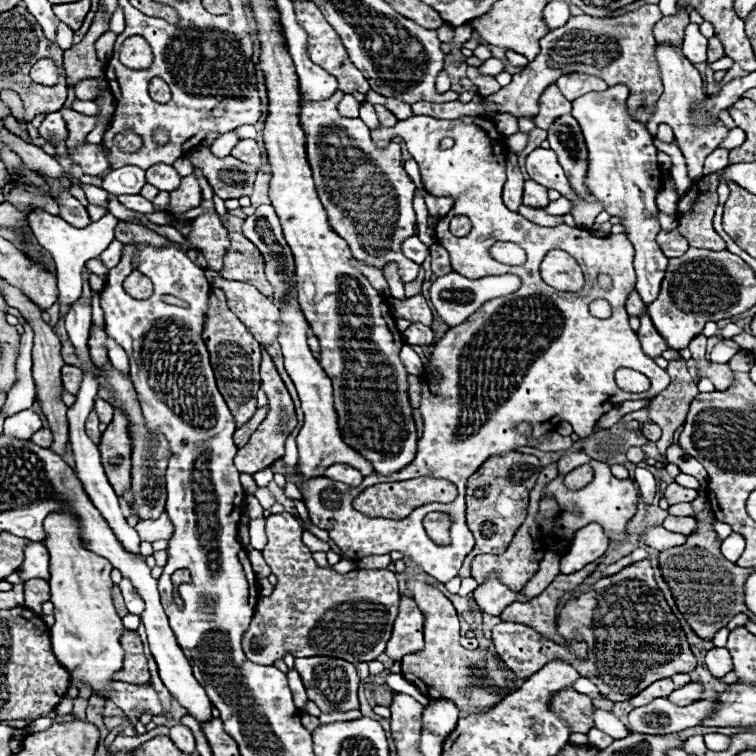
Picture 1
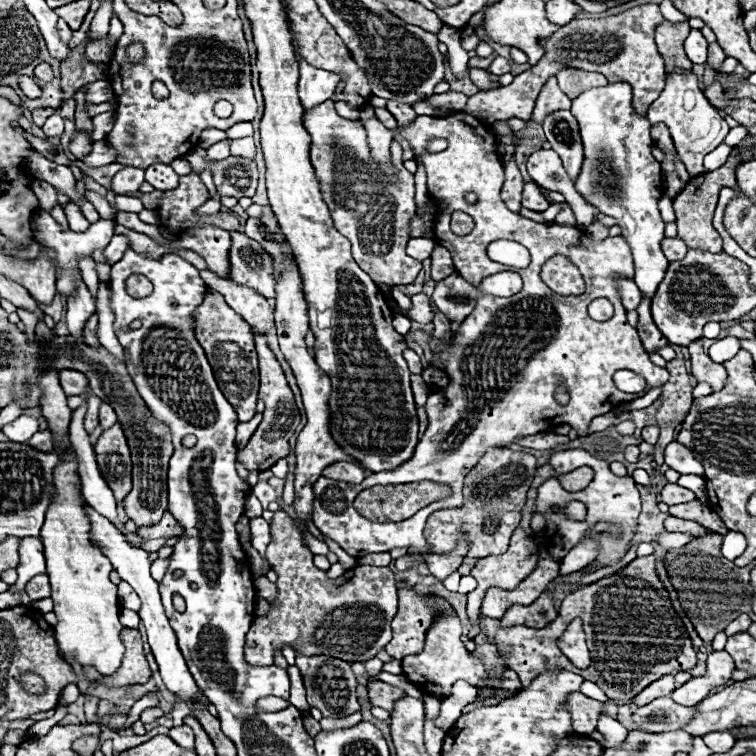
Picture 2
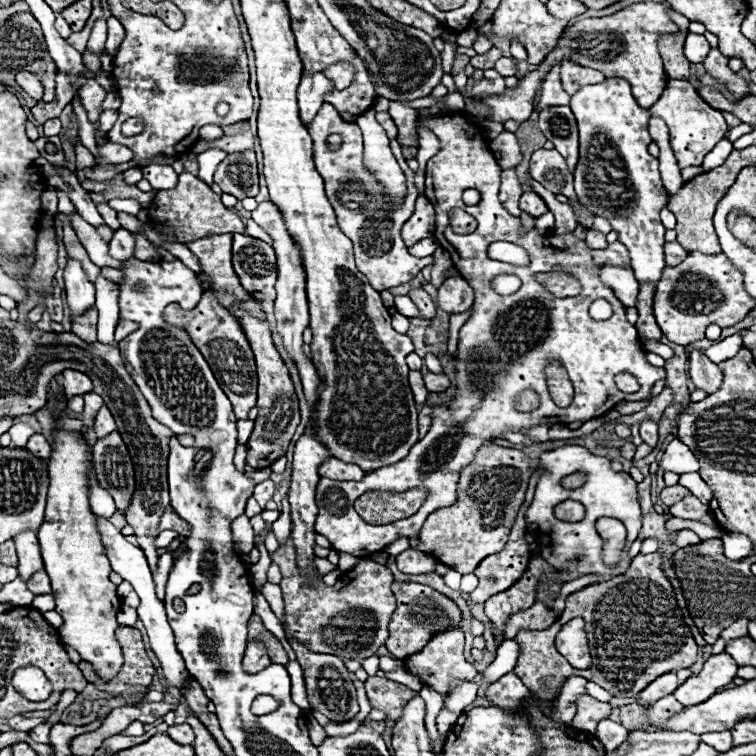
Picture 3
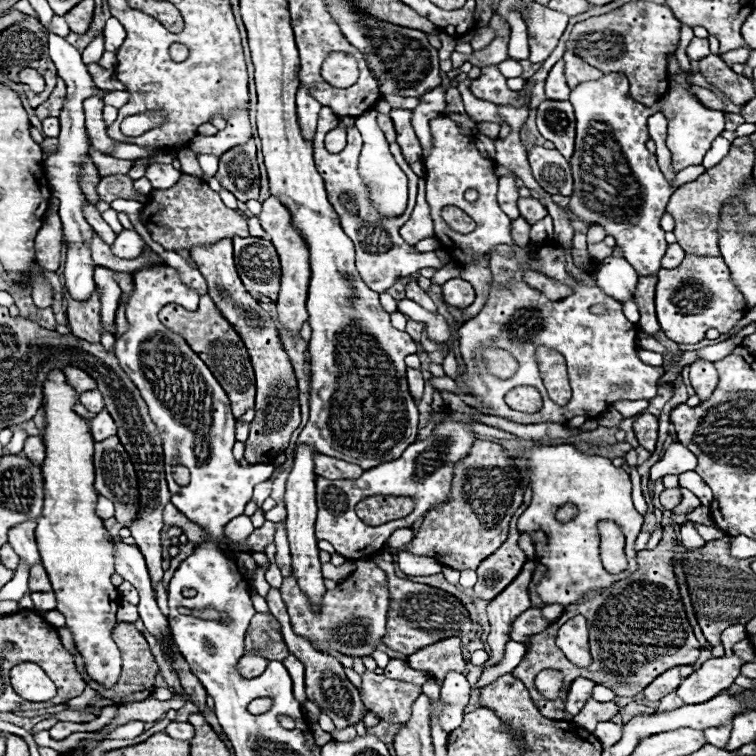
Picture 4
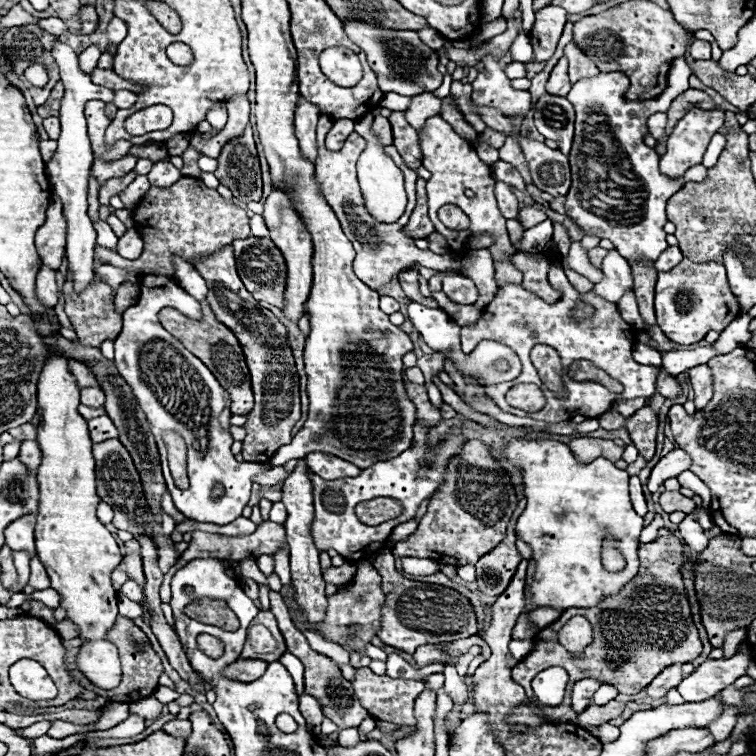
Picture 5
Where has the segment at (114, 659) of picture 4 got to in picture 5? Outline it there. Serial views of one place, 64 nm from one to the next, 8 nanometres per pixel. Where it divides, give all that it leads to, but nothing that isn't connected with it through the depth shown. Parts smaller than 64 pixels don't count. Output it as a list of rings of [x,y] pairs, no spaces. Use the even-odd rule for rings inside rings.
[[[54,356],[46,362],[42,376],[38,380],[38,444],[42,450],[42,464],[38,466],[38,484],[40,484],[40,508],[36,520],[36,552],[40,562],[44,564],[52,588],[60,594],[60,608],[66,610],[66,618],[72,620],[78,630],[80,638],[84,640],[76,658],[78,668],[84,676],[100,688],[114,688],[120,684],[120,658],[118,650],[112,642],[106,640],[106,632],[114,626],[118,616],[118,592],[112,588],[110,574],[120,564],[122,554],[114,540],[114,536],[104,528],[104,524],[96,518],[96,506],[100,496],[96,494],[94,482],[94,458],[92,458],[92,440],[88,434],[86,420],[78,414],[80,404],[80,390],[76,386],[74,376],[68,372],[68,362],[62,356]]]

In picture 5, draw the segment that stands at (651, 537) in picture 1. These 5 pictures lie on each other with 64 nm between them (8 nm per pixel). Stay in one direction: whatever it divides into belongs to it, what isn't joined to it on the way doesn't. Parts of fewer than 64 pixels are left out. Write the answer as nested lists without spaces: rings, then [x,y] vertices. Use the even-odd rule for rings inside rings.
[[[688,514],[680,522],[680,536],[696,552],[702,552],[708,546],[708,538],[704,536],[704,528],[694,520],[694,514]]]

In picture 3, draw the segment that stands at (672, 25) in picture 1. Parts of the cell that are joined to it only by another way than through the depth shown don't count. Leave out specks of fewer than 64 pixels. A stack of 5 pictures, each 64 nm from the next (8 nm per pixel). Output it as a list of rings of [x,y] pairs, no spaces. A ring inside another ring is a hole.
[[[678,30],[676,34],[662,34],[658,40],[658,50],[662,54],[668,78],[690,76],[690,62],[684,56],[684,36],[686,34]]]

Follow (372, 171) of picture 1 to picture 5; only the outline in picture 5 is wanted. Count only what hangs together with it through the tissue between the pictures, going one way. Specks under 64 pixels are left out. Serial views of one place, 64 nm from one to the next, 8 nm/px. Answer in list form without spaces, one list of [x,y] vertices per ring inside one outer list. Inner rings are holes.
[[[322,114],[320,120],[318,120],[318,158],[316,158],[316,180],[322,188],[322,194],[326,198],[326,202],[332,206],[332,210],[336,212],[342,228],[344,228],[344,234],[350,238],[350,242],[354,244],[354,250],[356,250],[356,260],[354,260],[354,272],[356,276],[370,288],[378,290],[382,286],[386,286],[392,278],[396,278],[400,272],[406,272],[410,268],[416,268],[416,266],[426,266],[426,268],[432,268],[432,270],[438,270],[438,272],[444,272],[444,270],[460,270],[460,258],[456,254],[444,254],[444,258],[440,254],[434,254],[430,250],[420,250],[414,246],[414,240],[404,236],[402,228],[406,226],[412,210],[414,210],[414,204],[416,204],[416,180],[418,180],[418,174],[414,170],[410,170],[404,160],[400,158],[400,154],[396,152],[396,164],[398,168],[404,172],[404,178],[406,178],[406,192],[408,192],[408,206],[406,206],[406,212],[402,214],[400,220],[396,220],[394,224],[378,224],[378,220],[374,220],[364,204],[362,204],[362,192],[360,192],[360,186],[358,186],[358,178],[354,182],[354,166],[356,166],[356,160],[360,156],[360,152],[364,150],[364,140],[362,136],[358,136],[358,132],[352,132],[348,136],[348,140],[344,142],[344,148],[338,150],[338,152],[330,152],[326,150],[324,146],[324,138],[328,134],[328,130],[332,128],[332,118],[328,114]]]

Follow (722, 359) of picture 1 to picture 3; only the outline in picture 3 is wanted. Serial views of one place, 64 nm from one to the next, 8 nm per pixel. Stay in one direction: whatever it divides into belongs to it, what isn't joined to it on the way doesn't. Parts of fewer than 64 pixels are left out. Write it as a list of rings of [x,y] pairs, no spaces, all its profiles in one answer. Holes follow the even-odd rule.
[[[732,334],[732,336],[728,336],[728,338],[716,342],[714,346],[710,346],[704,354],[706,354],[712,362],[716,362],[716,358],[718,358],[718,360],[728,360],[730,356],[736,356],[740,348],[742,348],[742,336],[740,336],[740,334]]]

